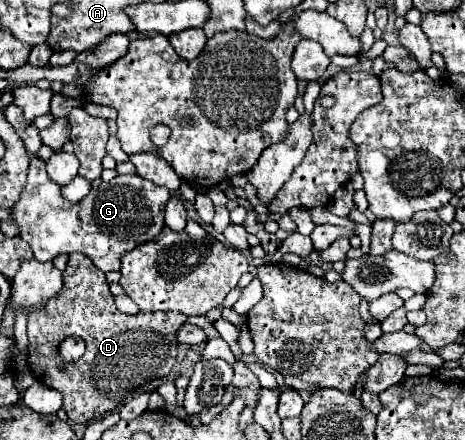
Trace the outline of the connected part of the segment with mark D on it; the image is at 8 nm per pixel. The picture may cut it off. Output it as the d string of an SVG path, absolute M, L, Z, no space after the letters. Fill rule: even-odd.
M72 253L66 269L62 271L64 287L58 295L48 299L44 307L30 311L28 315L28 369L34 379L46 387L52 387L64 397L64 411L72 423L88 423L104 413L114 411L132 391L144 387L154 379L164 379L172 373L172 367L178 357L178 329L186 323L184 313L174 311L154 311L154 313L138 313L124 315L114 305L114 295L108 289L108 281L104 271L94 267L94 263L80 253ZM64 337L82 337L86 341L86 353L76 363L66 363L58 355L58 345Z

